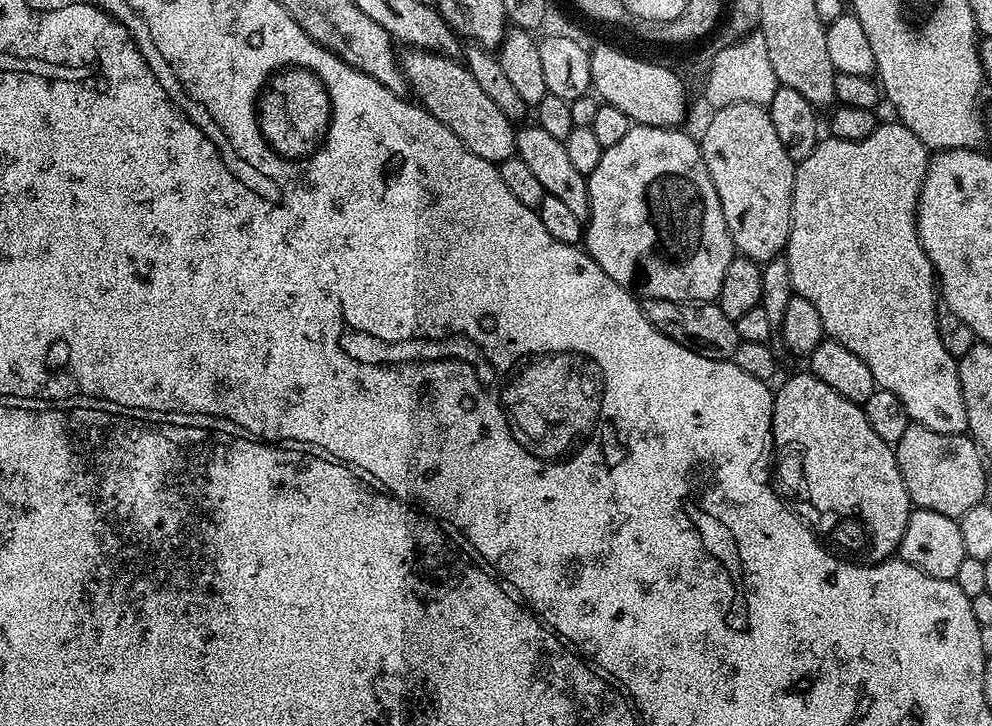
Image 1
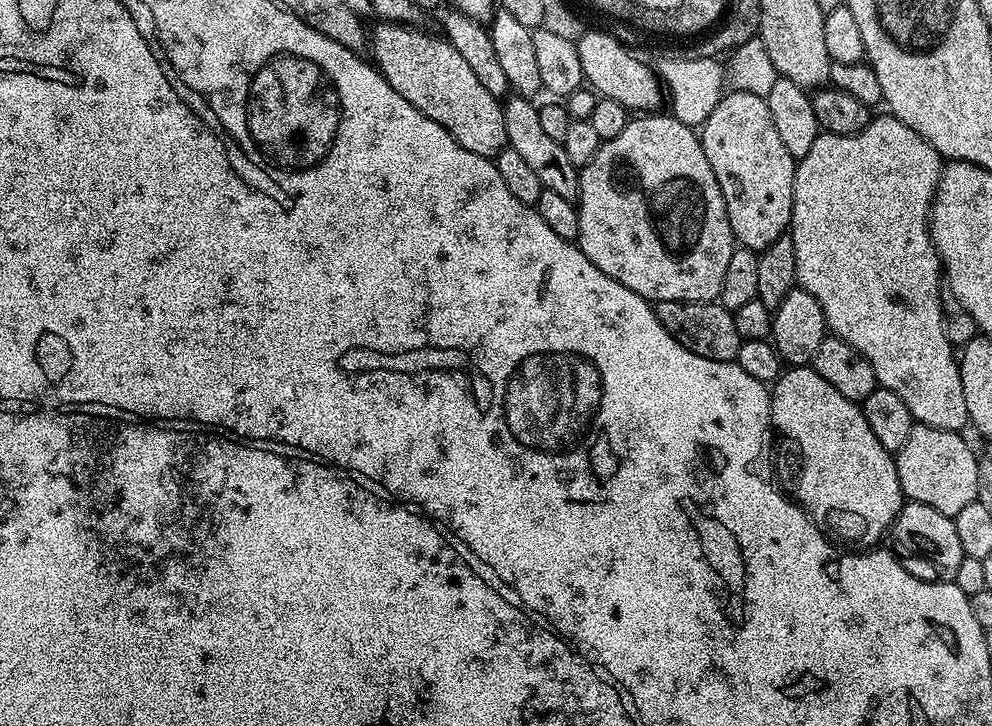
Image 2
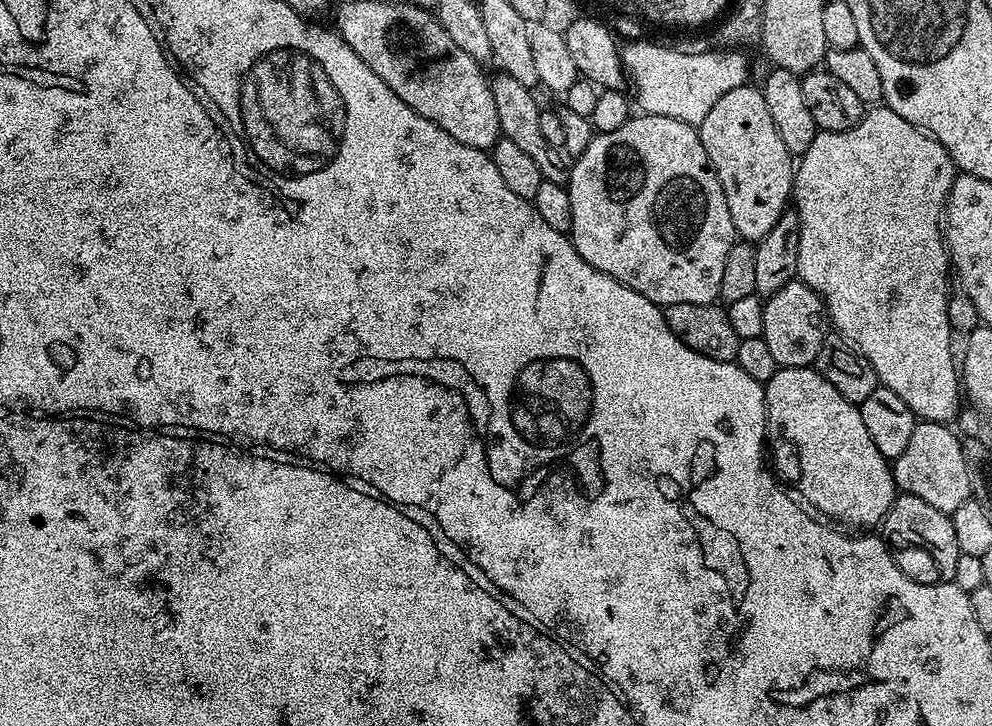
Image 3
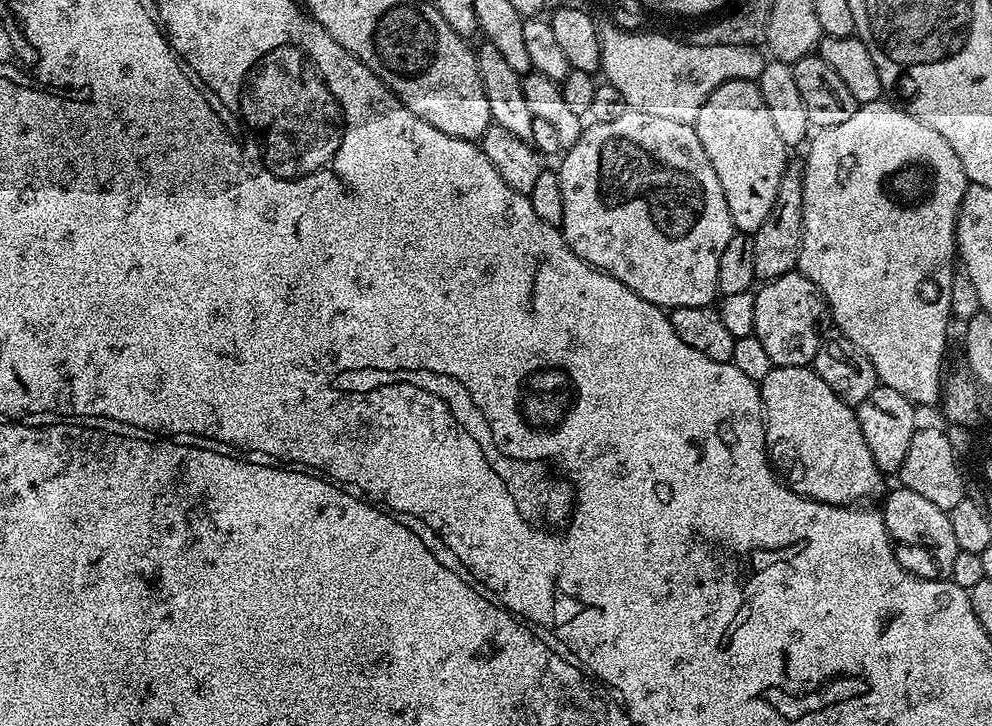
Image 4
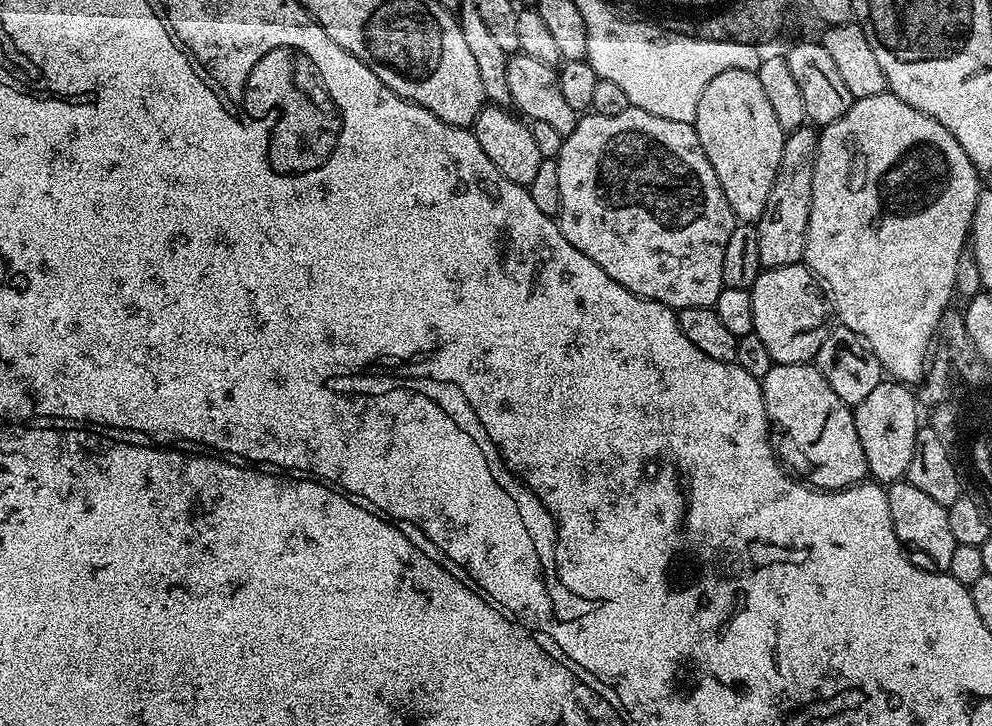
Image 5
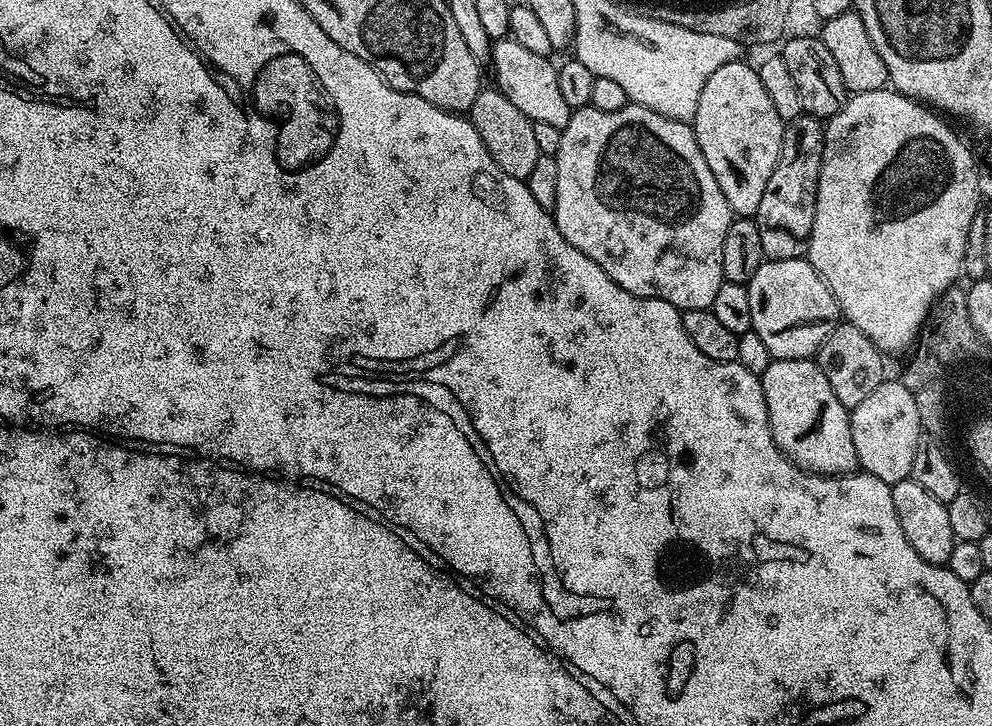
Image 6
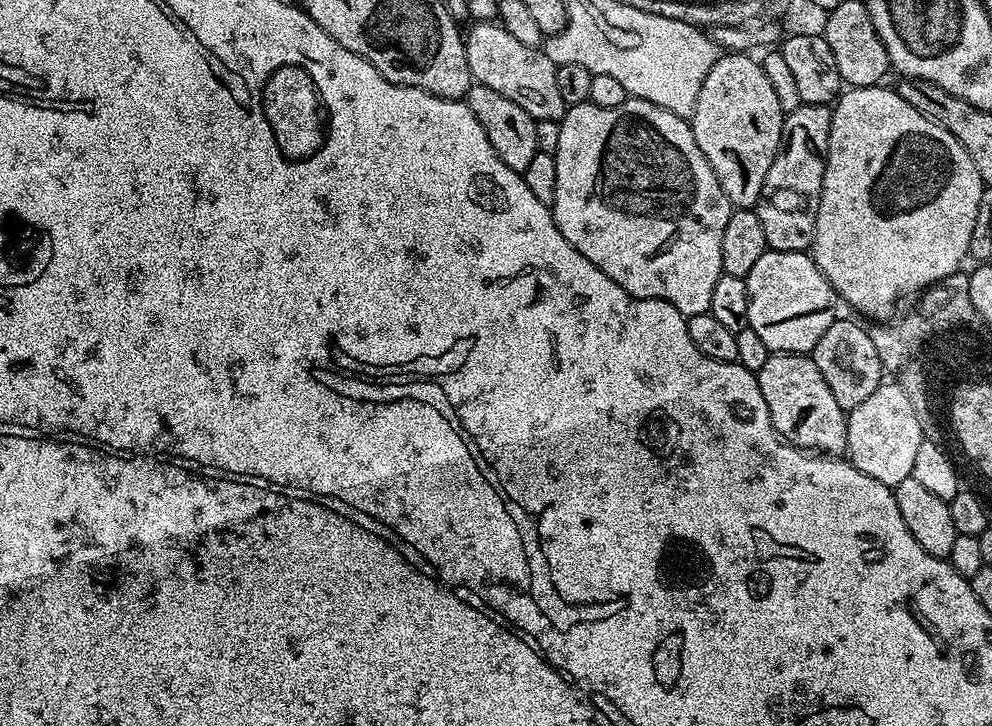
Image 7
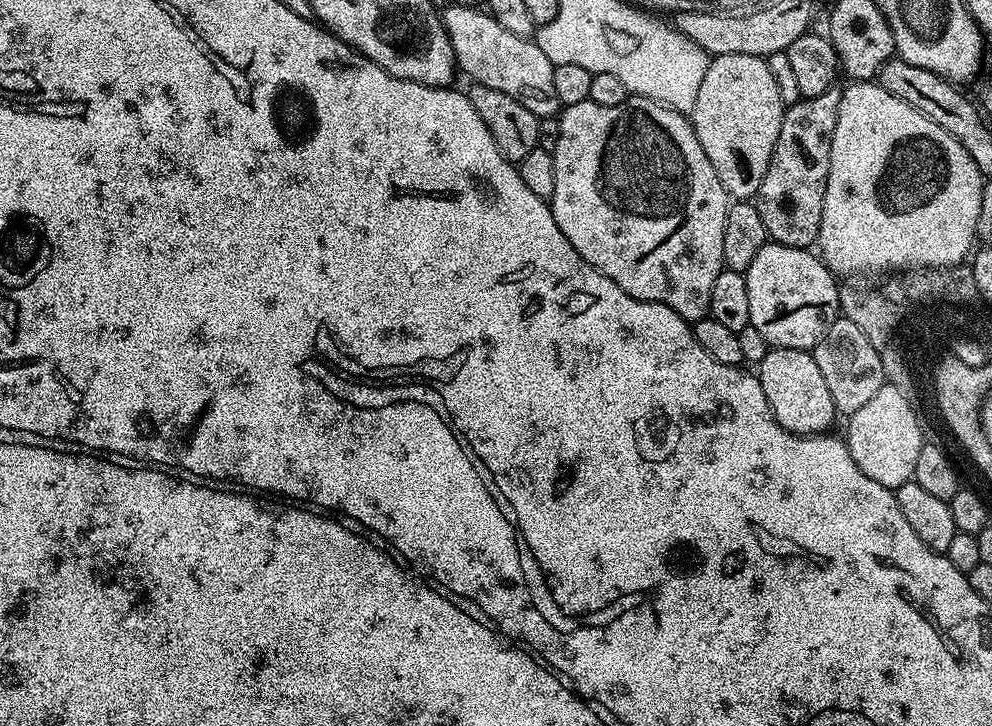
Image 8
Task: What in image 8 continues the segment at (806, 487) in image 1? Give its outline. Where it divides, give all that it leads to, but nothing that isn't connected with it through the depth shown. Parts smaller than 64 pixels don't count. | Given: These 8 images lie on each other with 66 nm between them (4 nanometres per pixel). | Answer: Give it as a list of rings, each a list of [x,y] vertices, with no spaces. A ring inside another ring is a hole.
[[[769,347],[766,358],[758,365],[758,375],[774,418],[787,432],[797,432],[799,436],[824,434],[838,419],[834,398],[830,398],[822,370],[818,370],[818,362],[814,362],[809,349]]]

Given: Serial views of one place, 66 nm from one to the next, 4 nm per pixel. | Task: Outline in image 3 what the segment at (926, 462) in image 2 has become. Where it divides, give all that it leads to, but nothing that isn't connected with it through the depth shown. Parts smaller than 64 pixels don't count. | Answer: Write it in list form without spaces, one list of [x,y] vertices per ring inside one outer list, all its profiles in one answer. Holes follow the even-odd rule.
[[[929,420],[917,422],[906,450],[902,450],[892,464],[892,476],[901,493],[914,494],[914,498],[922,498],[928,505],[934,506],[934,510],[949,514],[958,510],[958,506],[972,495],[961,437],[946,424],[935,424]]]

